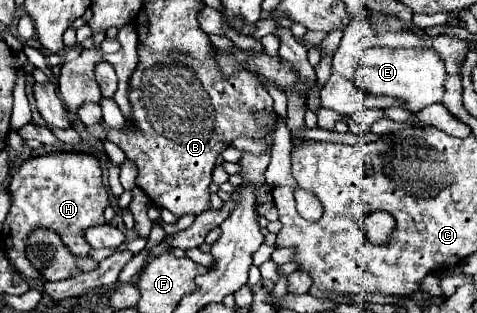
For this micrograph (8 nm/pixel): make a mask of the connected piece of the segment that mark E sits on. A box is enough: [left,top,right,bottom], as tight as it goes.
[356,46,444,112]

